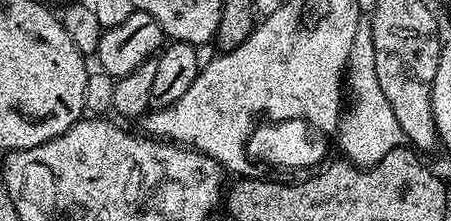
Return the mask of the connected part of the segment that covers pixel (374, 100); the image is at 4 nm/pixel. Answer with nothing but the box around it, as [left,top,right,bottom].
[339,20,404,166]

